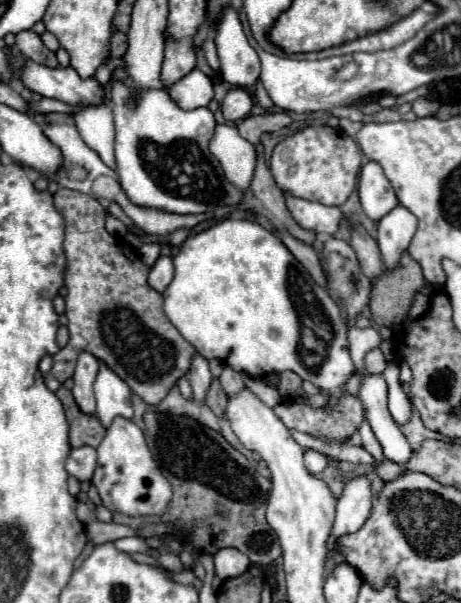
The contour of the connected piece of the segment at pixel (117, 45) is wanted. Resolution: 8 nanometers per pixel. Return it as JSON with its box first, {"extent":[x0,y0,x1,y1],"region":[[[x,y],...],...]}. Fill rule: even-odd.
{"extent":[110,31,128,58],"region":[[[116,31],[112,35],[111,41],[111,52],[110,57],[112,58],[122,58],[128,47],[127,36],[124,33],[120,33],[120,31]]]}

